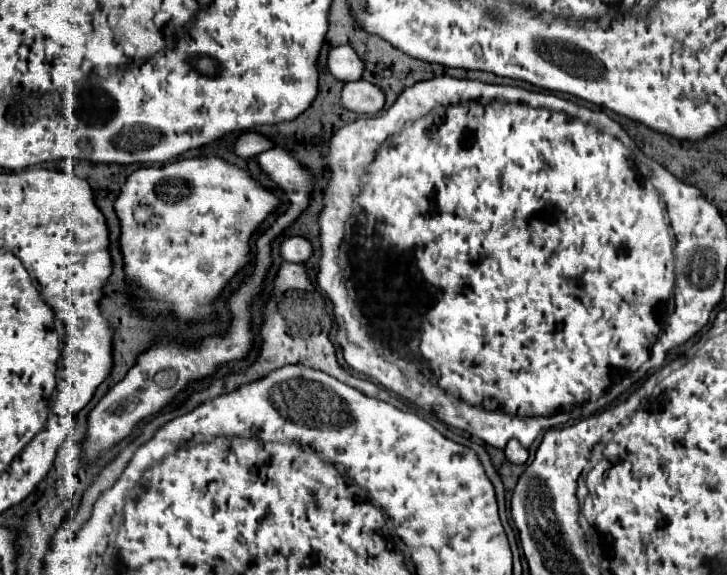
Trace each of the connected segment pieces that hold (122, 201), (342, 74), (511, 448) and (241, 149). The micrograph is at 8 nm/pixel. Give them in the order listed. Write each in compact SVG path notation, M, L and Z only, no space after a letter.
M193 158L135 170L121 188L115 212L121 220L125 276L135 284L135 294L143 300L143 310L147 314L173 312L181 322L209 316L209 302L223 290L233 274L247 264L249 236L277 204L279 200L261 188L245 170L221 158Z
M349 46L331 48L329 56L327 56L327 68L341 82L359 80L363 74L363 62Z
M509 440L509 444L505 446L505 456L511 464L525 464L529 452L517 440Z
M245 132L241 134L235 144L231 146L231 152L239 158L255 158L257 154L261 154L263 150L269 150L273 144L259 132Z

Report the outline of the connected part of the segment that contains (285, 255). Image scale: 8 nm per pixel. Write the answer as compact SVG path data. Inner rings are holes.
M289 236L279 246L279 254L285 262L305 262L311 256L311 252L311 244L301 236Z

